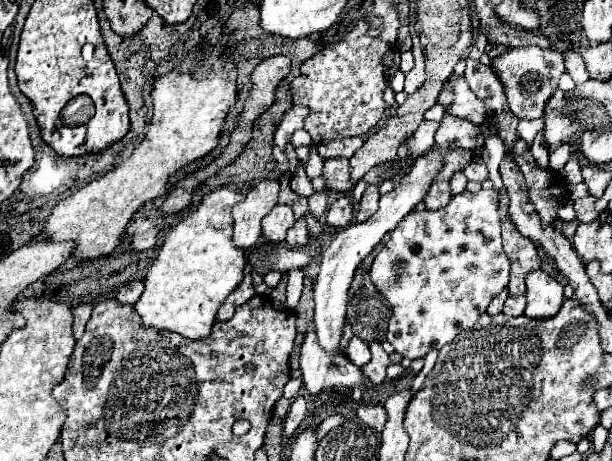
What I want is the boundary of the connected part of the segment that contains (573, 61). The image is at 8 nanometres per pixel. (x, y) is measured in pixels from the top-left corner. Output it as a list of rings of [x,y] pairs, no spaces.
[[[569,50],[563,54],[565,56],[565,66],[567,66],[567,74],[575,80],[575,84],[583,84],[585,80],[589,80],[589,72],[585,68],[585,62],[581,60],[581,56],[575,50]]]

